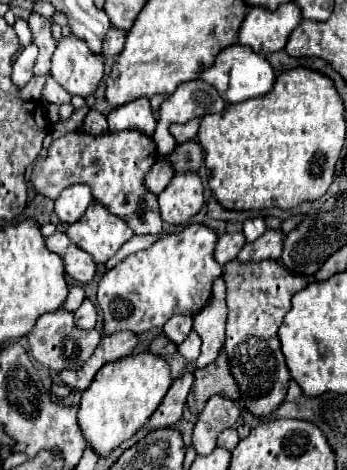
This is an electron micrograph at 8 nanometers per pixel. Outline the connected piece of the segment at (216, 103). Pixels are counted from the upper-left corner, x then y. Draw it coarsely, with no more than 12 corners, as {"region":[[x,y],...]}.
{"region":[[204,80],[180,84],[160,106],[158,152],[174,150],[170,124],[222,112],[224,98]]}

